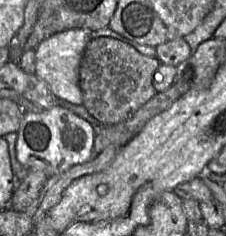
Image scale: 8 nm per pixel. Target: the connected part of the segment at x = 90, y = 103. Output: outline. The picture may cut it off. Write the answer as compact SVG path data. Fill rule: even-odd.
M92 38L80 62L79 85L83 105L103 125L123 122L157 93L154 89L154 73L159 65L156 57L141 54L115 38Z

